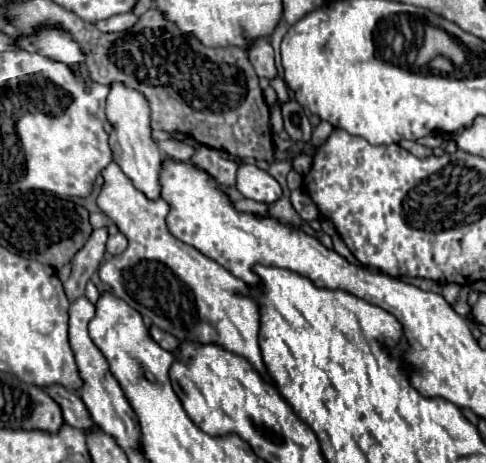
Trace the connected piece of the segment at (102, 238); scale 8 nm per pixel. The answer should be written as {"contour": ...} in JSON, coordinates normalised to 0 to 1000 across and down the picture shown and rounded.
{"contour":[[[218,488],[214,492],[198,492],[189,501],[189,510],[181,514],[181,523],[173,527],[173,536],[152,553],[148,592],[132,609],[140,648],[156,648],[156,644],[173,639],[177,609],[202,583],[202,575],[210,566],[210,553],[218,544],[218,518],[222,518],[222,492]]]}

